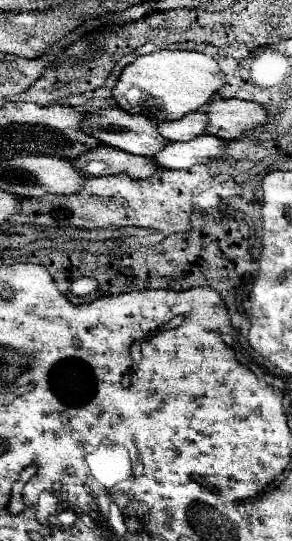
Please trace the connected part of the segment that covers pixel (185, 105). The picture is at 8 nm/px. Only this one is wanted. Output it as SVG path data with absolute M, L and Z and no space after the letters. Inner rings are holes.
M156 51L136 57L134 63L122 69L112 89L112 99L128 113L144 115L152 121L172 121L206 107L222 85L224 73L210 55L196 51Z

